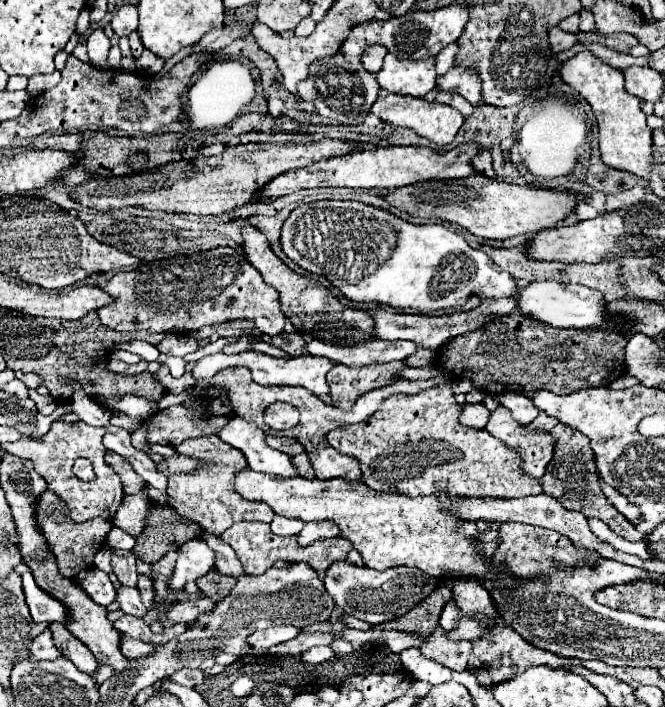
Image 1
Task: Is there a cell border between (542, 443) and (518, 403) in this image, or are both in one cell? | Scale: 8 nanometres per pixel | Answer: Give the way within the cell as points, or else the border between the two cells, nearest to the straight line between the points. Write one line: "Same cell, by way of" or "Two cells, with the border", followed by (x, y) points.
Two cells, with the border (499, 403), (506, 406), (506, 408), (509, 408), (512, 411), (512, 416), (514, 416), (514, 418), (518, 422), (521, 422), (523, 425), (527, 425)

